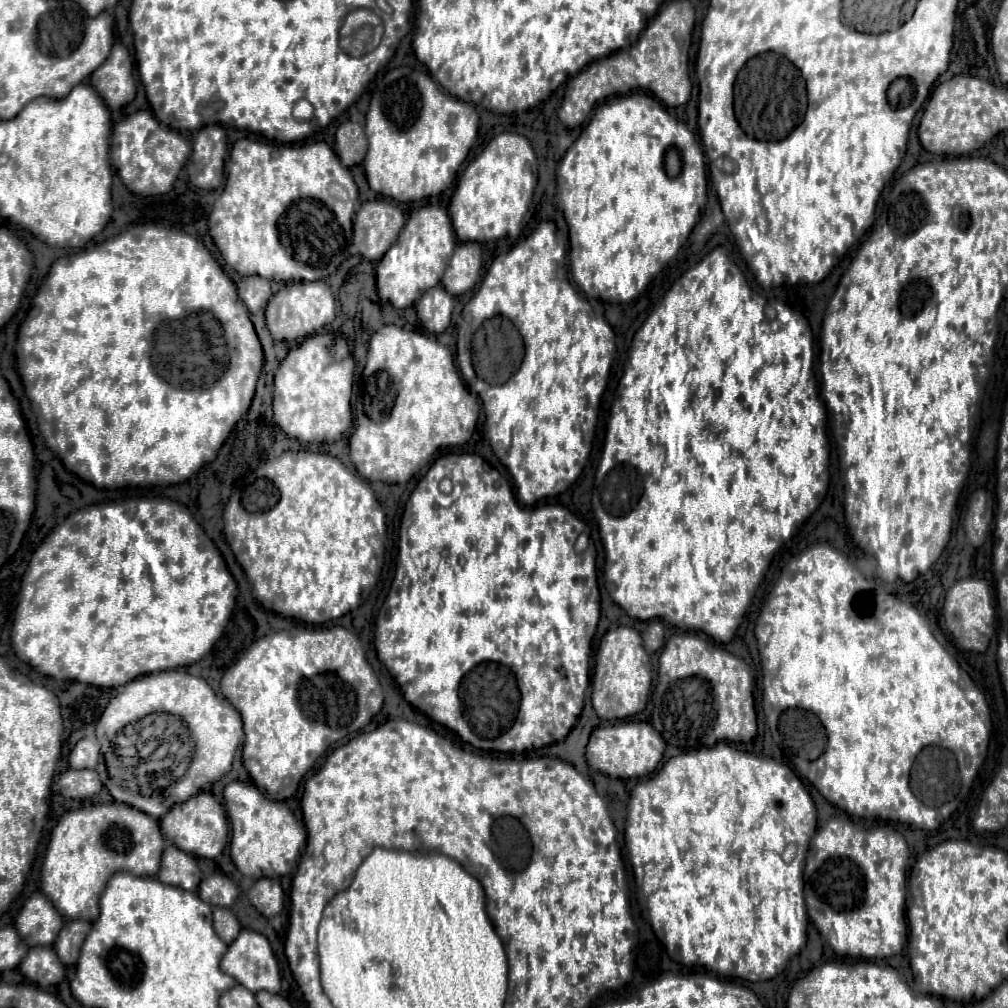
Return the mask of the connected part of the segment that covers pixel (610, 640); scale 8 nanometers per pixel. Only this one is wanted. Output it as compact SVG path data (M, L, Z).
M619 626L614 631L608 631L600 641L592 679L592 705L596 715L600 719L626 719L640 713L646 707L650 687L650 657L644 651L640 633L628 626Z

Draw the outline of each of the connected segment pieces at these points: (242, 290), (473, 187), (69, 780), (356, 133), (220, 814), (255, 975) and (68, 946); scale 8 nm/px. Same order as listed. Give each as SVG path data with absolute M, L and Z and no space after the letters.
M258 275L244 277L242 281L238 281L238 297L244 301L244 305L252 313L258 313L260 309L266 307L268 299L272 297L270 281L266 281L264 277L258 277Z
M518 133L494 137L486 149L468 163L448 206L454 231L460 241L494 241L520 229L536 187L536 155L528 139Z
M68 769L56 777L56 791L66 799L88 799L102 789L94 769Z
M346 121L336 131L336 153L346 167L362 163L366 155L366 135L364 127L352 121Z
M198 793L194 797L190 797L184 803L174 805L162 819L160 819L160 829L162 835L166 833L166 837L182 851L192 853L196 857L206 857L206 859L214 859L218 857L228 841L228 821L226 821L226 811L222 809L222 805L214 799L212 793Z
M240 931L222 957L220 969L234 977L240 985L246 985L252 993L260 989L270 993L280 991L280 969L276 957L268 939L256 931Z
M66 921L62 927L62 933L58 935L58 941L54 943L54 951L58 953L60 961L64 965L74 965L78 961L78 953L82 947L84 937L90 931L88 921Z

